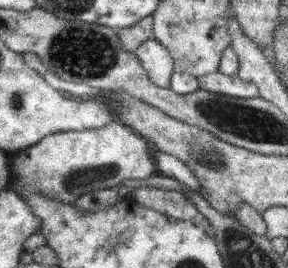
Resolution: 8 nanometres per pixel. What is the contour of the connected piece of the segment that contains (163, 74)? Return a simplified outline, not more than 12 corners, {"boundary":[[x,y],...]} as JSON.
{"boundary":[[145,40],[134,54],[147,77],[170,88],[173,60],[157,40]]}

